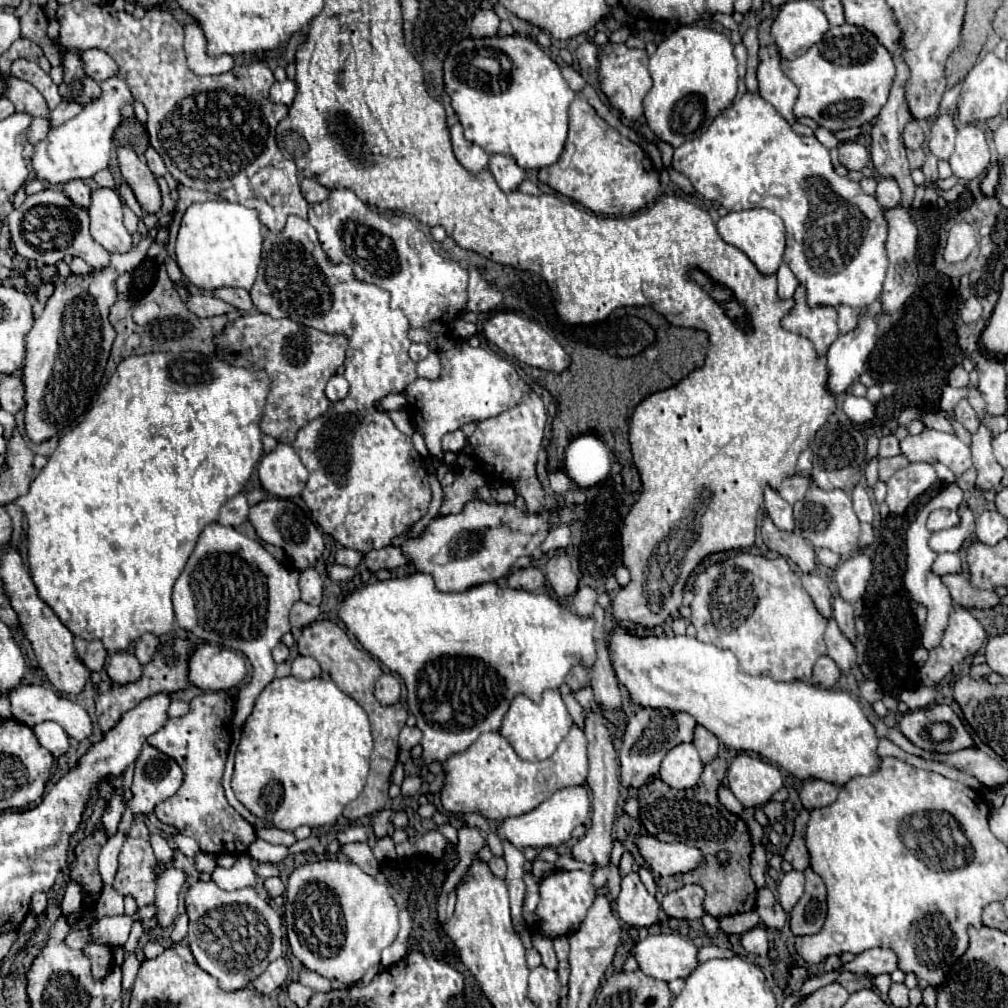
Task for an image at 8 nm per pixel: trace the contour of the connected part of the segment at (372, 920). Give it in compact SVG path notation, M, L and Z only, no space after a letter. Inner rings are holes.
M316 860L304 862L288 878L286 886L286 936L290 940L294 956L310 970L324 978L336 978L344 984L360 980L368 968L380 964L382 948L392 944L398 934L398 906L390 894L390 888L366 874L354 862L340 860Z

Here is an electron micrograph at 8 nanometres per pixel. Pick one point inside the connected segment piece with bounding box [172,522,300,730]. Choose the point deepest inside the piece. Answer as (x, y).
(233, 593)

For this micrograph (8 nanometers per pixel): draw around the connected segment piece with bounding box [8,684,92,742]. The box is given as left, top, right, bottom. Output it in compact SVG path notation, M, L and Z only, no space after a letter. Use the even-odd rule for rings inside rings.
M22 684L22 686L14 688L14 690L8 694L8 698L10 698L10 704L12 704L12 716L14 716L16 720L28 724L30 728L36 726L36 724L40 724L40 722L52 720L52 722L58 722L58 724L66 730L66 734L68 734L70 738L74 738L76 742L82 742L82 740L86 740L86 738L92 734L92 720L90 720L88 712L86 712L80 704L72 702L70 698L64 698L64 696L56 694L56 692L50 690L50 688L36 686L36 684L30 684L30 686L24 686L24 684Z

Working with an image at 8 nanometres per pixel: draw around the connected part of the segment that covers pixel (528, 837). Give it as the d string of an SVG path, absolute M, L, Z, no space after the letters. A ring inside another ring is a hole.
M570 786L570 788L560 788L558 792L554 792L548 800L544 800L540 806L536 806L534 810L530 810L528 814L522 816L514 816L514 818L506 818L502 822L502 826L498 828L498 836L502 840L512 842L518 850L524 848L558 848L562 844L566 844L570 840L570 832L584 824L590 818L590 796L588 796L588 788L586 786Z

